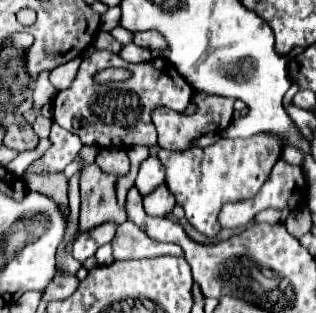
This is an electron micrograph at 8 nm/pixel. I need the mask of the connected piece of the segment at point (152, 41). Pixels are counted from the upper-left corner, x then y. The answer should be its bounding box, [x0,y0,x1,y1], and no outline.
[133,29,169,57]

